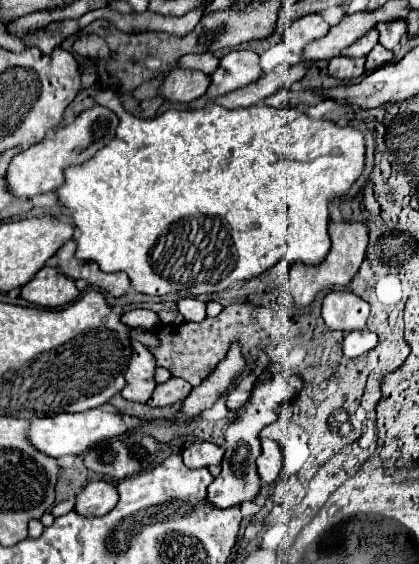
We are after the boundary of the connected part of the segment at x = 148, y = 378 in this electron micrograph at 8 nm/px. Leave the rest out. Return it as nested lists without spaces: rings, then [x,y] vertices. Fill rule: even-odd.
[[[134,341],[134,355],[132,355],[128,371],[126,371],[128,385],[124,387],[122,397],[128,401],[146,403],[150,399],[154,387],[156,387],[154,373],[156,373],[154,355],[148,351],[148,347]]]

